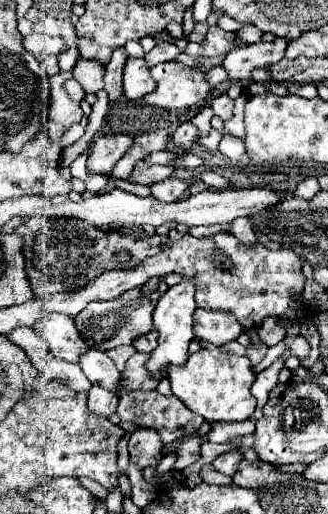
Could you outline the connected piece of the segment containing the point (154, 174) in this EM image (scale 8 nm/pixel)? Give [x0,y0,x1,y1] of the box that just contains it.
[130,162,174,184]

